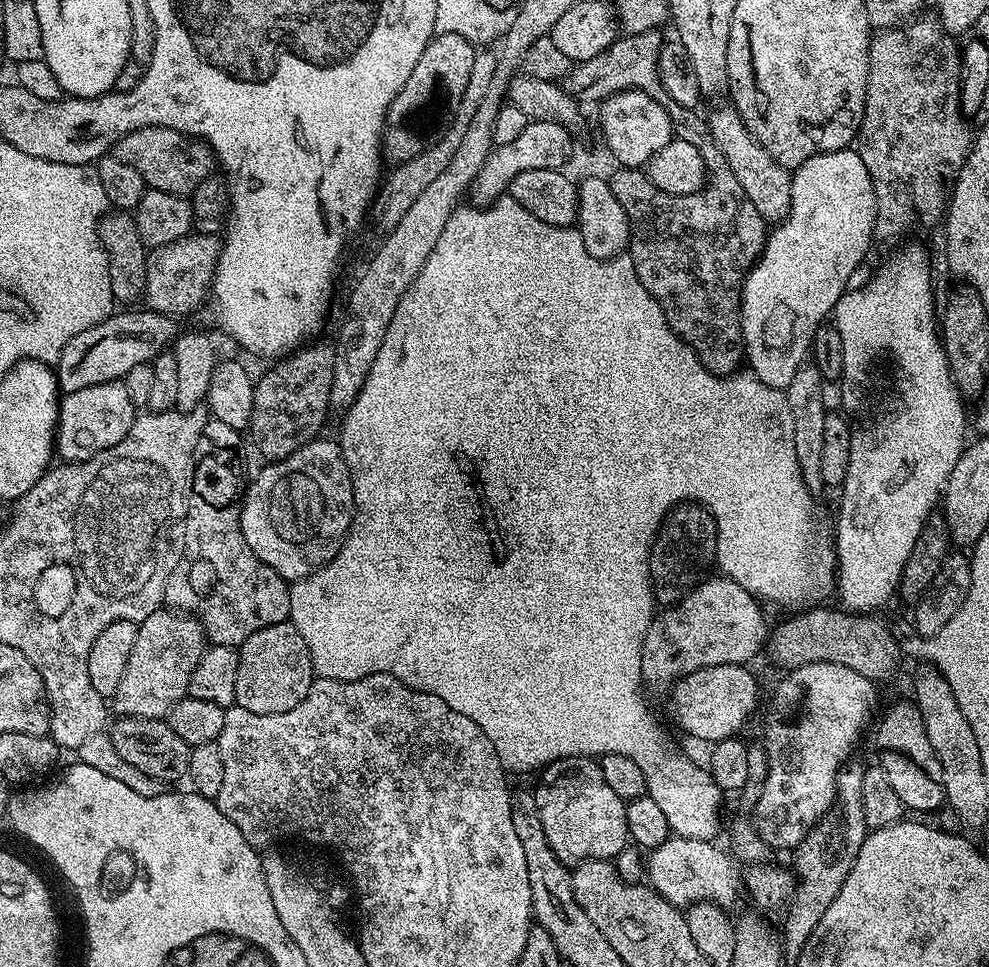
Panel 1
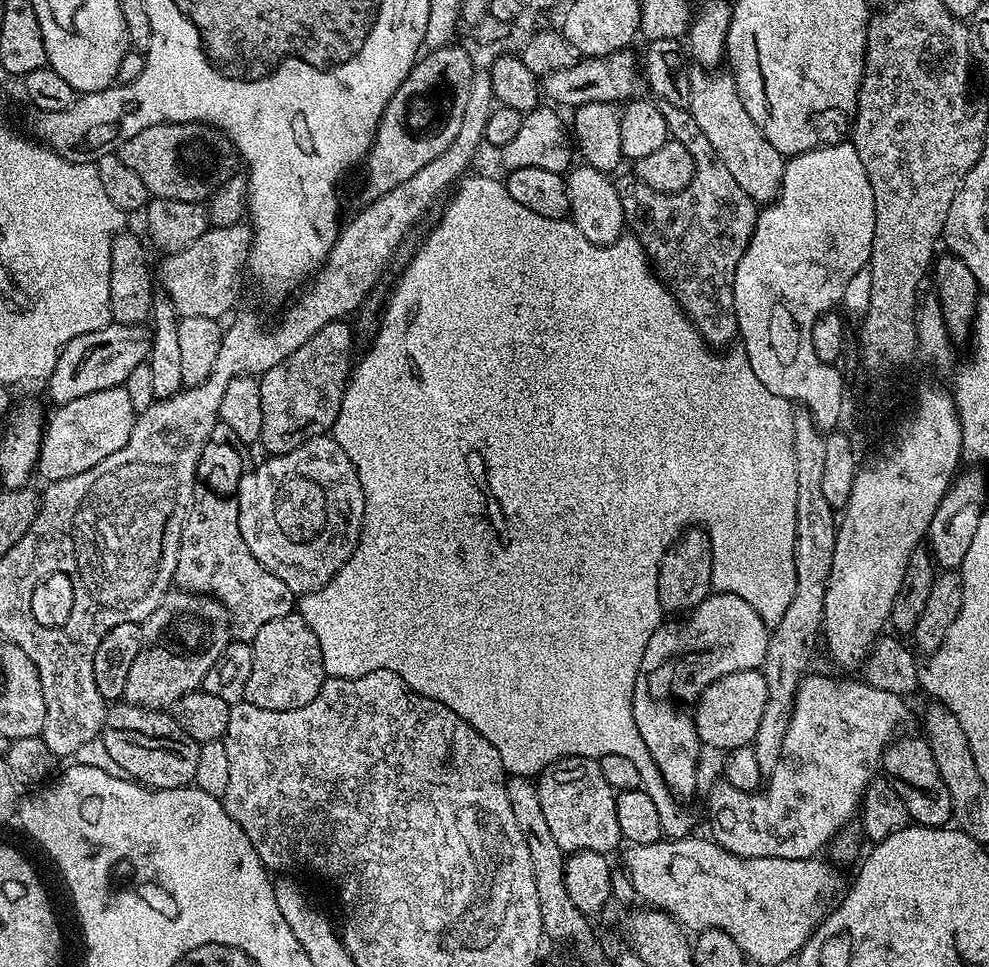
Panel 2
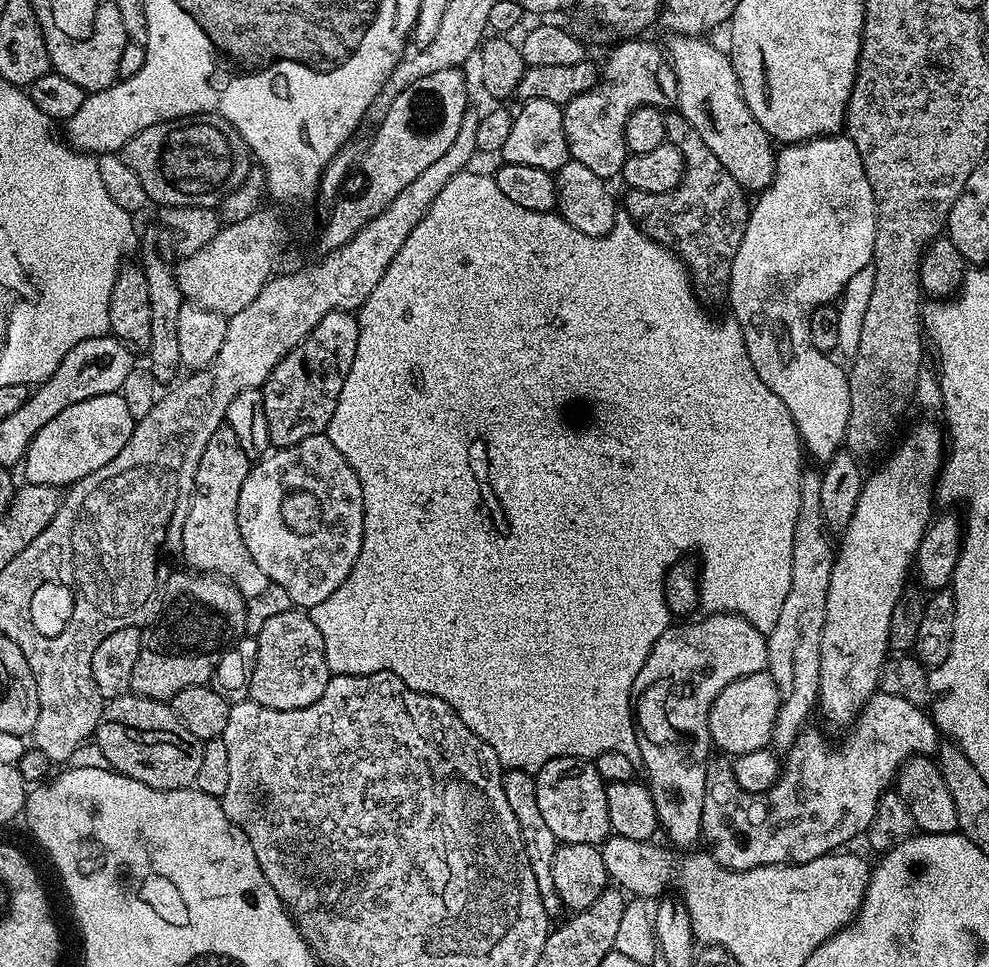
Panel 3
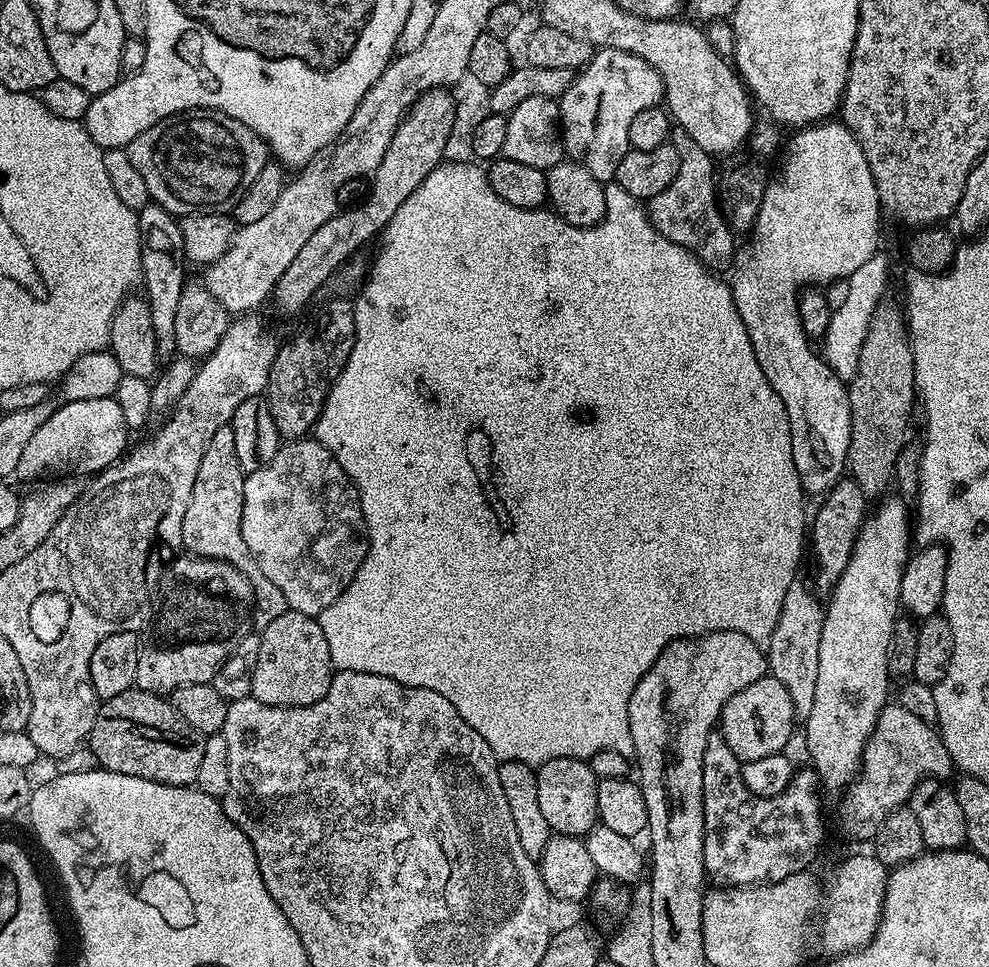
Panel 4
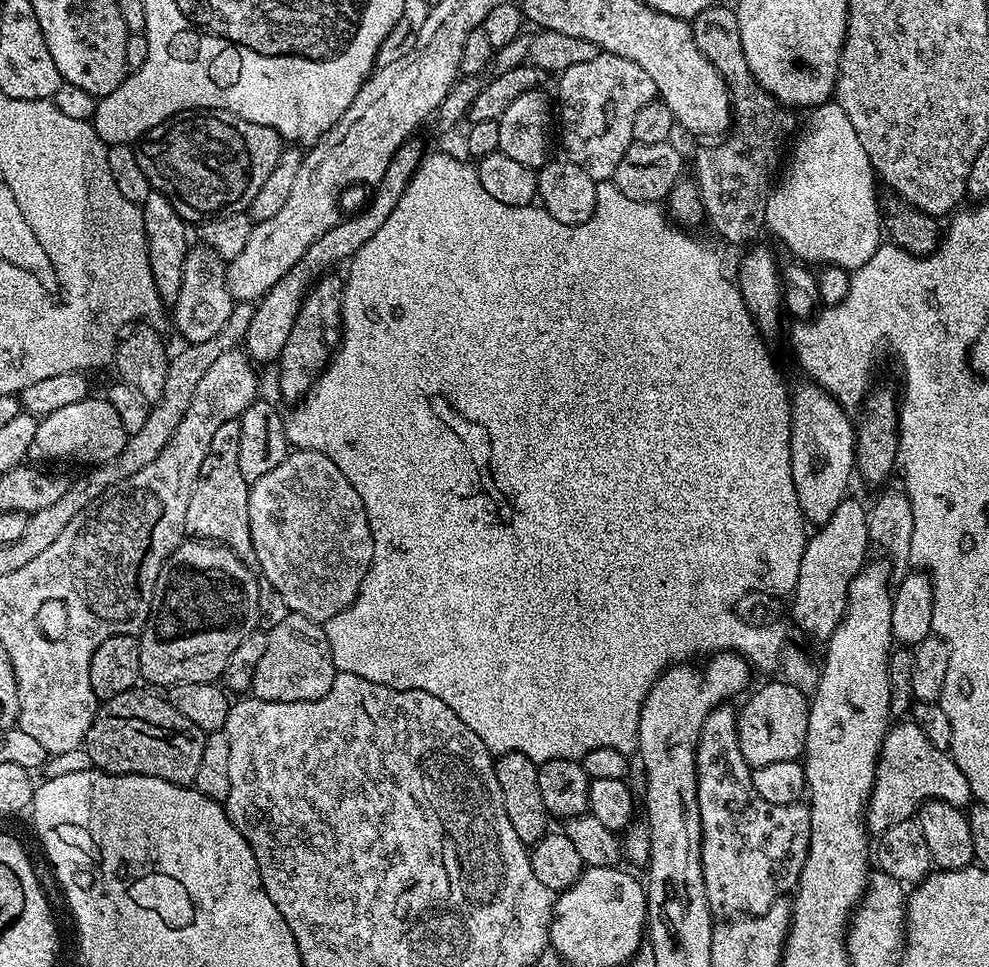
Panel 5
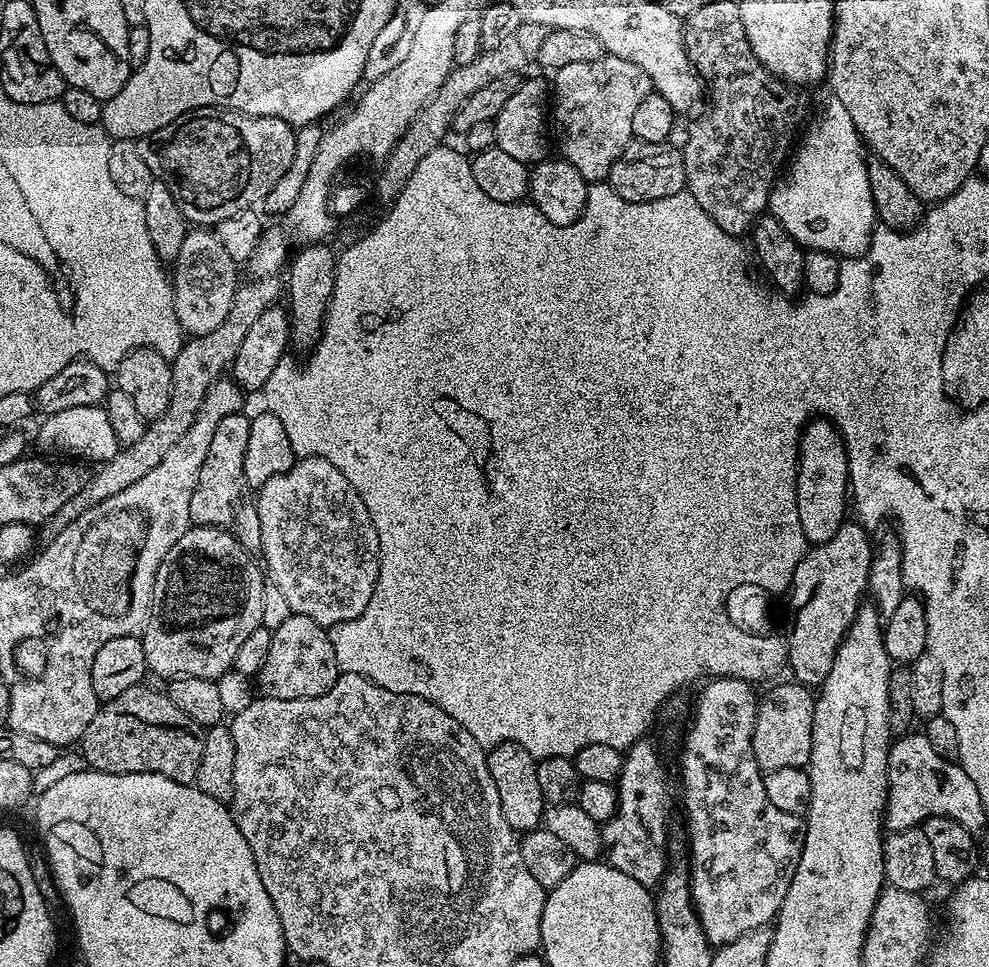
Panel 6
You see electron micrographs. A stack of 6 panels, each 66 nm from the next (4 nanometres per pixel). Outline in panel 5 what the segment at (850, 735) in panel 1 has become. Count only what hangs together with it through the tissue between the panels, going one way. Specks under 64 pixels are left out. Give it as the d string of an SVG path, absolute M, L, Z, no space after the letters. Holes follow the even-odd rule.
M723 704L712 709L696 747L696 800L699 803L701 826L702 878L708 906L713 913L732 912L728 914L760 916L775 900L791 893L800 883L800 871L808 853L810 814L807 803L768 802L754 789L752 769L742 758L738 746L736 712L729 706ZM896 722L884 734L880 757L876 759L876 777L866 805L866 828L879 838L890 826L913 819L921 804L927 800L941 800L955 808L964 808L973 799L966 774L958 770L945 749L934 746L915 722Z

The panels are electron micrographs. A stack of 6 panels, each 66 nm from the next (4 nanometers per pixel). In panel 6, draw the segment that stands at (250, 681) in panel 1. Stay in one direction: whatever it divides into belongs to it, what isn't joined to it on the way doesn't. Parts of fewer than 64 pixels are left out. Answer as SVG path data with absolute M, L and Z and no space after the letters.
M290 614L282 626L272 629L270 654L266 654L266 662L262 662L258 673L258 688L267 698L279 700L297 700L298 698L314 698L326 694L334 686L334 682L341 675L338 666L338 656L334 654L334 646L330 642L328 632L318 622L305 616Z

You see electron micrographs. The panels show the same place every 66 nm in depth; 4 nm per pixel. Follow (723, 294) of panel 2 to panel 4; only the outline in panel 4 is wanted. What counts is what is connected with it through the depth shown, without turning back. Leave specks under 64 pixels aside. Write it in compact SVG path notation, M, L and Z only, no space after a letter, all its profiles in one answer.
M678 126L671 129L670 143L676 149L680 159L678 174L674 174L674 182L670 182L670 186L666 186L666 190L662 190L662 194L654 194L654 198L647 201L648 223L656 227L658 234L670 238L670 242L682 246L688 252L693 252L709 269L720 270L723 264L731 265L733 263L738 244L732 241L734 233L729 228L728 220L720 207L718 176L716 180L716 168L712 165L714 157L711 152L702 150L702 146L698 146L698 142L694 142L694 138L690 138L690 134L686 134L686 130L682 130Z

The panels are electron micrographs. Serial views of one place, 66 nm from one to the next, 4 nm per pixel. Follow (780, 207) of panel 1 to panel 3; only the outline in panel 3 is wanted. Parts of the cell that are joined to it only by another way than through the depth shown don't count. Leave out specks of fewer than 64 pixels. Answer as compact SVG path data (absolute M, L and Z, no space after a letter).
M672 36L666 44L666 55L672 61L672 69L678 82L678 98L675 107L698 130L698 135L710 146L710 150L730 174L744 188L745 193L759 194L770 186L770 182L776 173L776 152L771 136L758 126L754 114L750 114L750 106L746 106L746 98L742 98L742 90L738 82L738 74L734 74L732 57L727 51L715 48L708 38L698 36Z

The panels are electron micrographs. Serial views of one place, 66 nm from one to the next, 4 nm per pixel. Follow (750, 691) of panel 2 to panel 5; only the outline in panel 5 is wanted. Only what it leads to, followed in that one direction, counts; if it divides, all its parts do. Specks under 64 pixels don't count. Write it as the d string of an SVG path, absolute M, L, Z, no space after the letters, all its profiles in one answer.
M777 678L773 684L764 684L744 705L739 706L736 712L738 746L742 752L742 758L751 769L770 766L770 762L786 762L787 760L800 760L806 742L806 730L808 729L808 705L809 697L799 692L793 684Z

